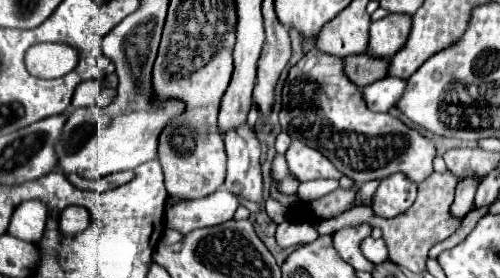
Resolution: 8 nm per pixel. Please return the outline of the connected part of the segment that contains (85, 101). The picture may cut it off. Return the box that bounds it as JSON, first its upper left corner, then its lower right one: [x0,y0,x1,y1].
[72,80,100,108]

